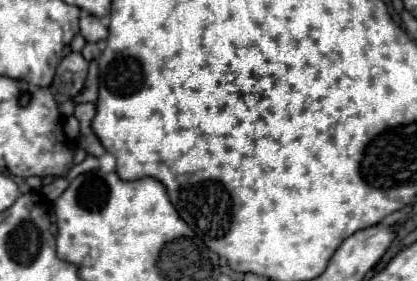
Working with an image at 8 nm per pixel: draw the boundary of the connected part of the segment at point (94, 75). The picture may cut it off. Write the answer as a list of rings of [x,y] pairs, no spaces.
[[[92,60],[84,90],[74,98],[74,102],[96,102],[98,100],[98,64]]]

